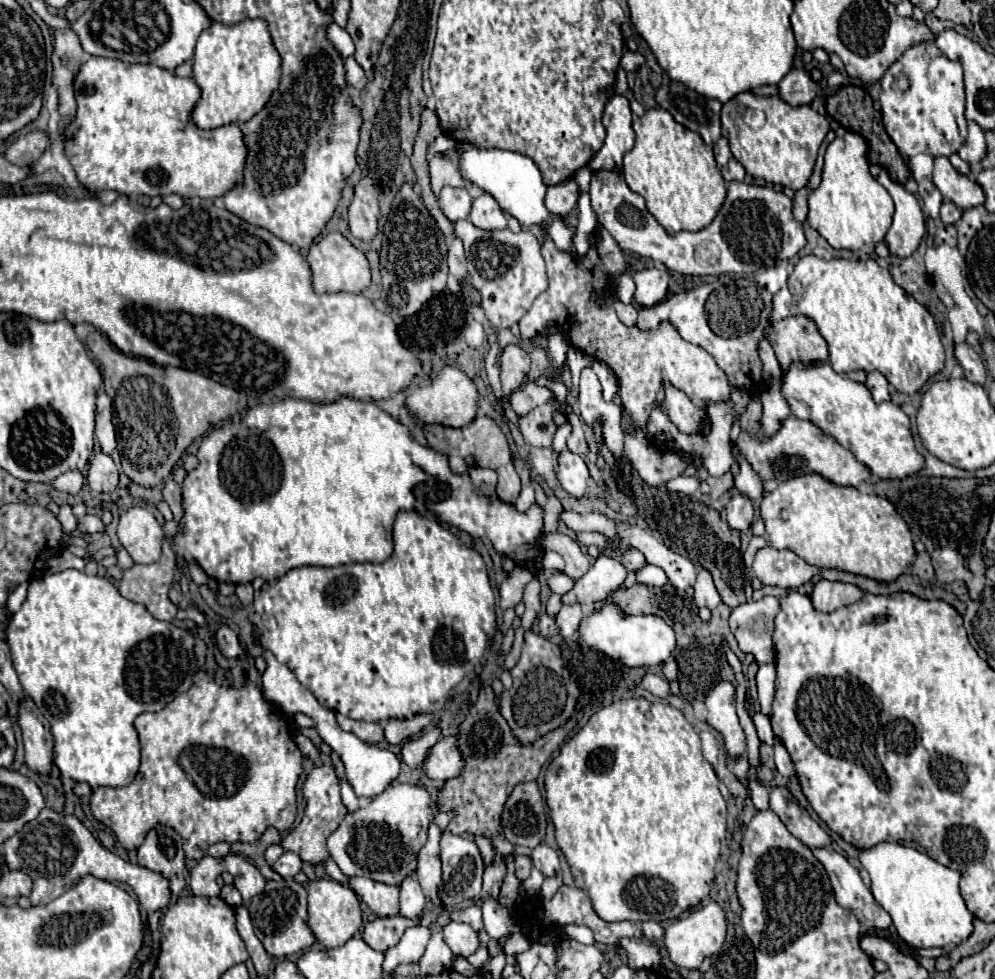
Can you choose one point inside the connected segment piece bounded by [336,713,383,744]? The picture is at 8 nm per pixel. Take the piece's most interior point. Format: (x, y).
(372, 732)

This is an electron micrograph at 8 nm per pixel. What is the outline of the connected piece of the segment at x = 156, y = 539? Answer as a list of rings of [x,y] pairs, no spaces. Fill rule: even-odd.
[[[145,506],[129,508],[117,526],[123,548],[137,564],[153,564],[161,556],[163,530],[155,514]]]

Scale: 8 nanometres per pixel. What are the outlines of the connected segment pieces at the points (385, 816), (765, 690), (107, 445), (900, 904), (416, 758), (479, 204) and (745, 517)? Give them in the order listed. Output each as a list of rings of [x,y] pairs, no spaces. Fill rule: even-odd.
[[[391,784],[379,796],[371,800],[367,808],[345,816],[341,826],[329,836],[329,856],[337,862],[345,876],[365,876],[377,882],[399,886],[407,874],[415,872],[417,852],[427,840],[427,828],[431,822],[431,796],[421,786]],[[397,842],[401,844],[401,856],[395,854]]]
[[[773,664],[759,666],[759,672],[757,672],[757,690],[759,690],[761,714],[769,716],[771,714],[773,696],[775,696],[775,666]]]
[[[99,390],[97,394],[97,440],[101,444],[101,450],[107,452],[107,456],[113,454],[116,441],[116,429],[113,426],[113,400],[107,396],[105,390]]]
[[[877,844],[875,848],[863,850],[859,854],[861,866],[869,872],[871,878],[871,892],[875,900],[889,912],[893,918],[893,924],[897,928],[897,934],[901,940],[905,940],[911,946],[921,946],[921,948],[945,948],[949,944],[961,944],[967,940],[967,936],[973,932],[973,914],[967,910],[961,894],[959,894],[959,872],[951,870],[935,860],[931,860],[927,854],[907,848],[901,844]]]
[[[431,728],[427,732],[423,732],[419,738],[413,738],[413,740],[407,740],[403,742],[401,746],[401,758],[407,766],[411,768],[419,768],[429,752],[429,748],[441,738],[439,730],[437,728]]]
[[[483,192],[479,198],[473,200],[473,210],[469,214],[469,220],[483,230],[503,230],[507,226],[507,218],[501,212],[497,200]]]
[[[733,490],[731,500],[727,502],[727,522],[729,522],[729,526],[733,530],[747,530],[753,522],[753,516],[755,516],[753,502],[745,494]]]

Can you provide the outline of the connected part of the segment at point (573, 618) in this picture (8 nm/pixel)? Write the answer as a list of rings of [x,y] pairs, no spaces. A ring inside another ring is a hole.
[[[563,606],[559,610],[559,614],[555,616],[557,628],[559,628],[559,636],[561,638],[571,638],[577,634],[577,626],[583,618],[583,610],[581,606]]]

